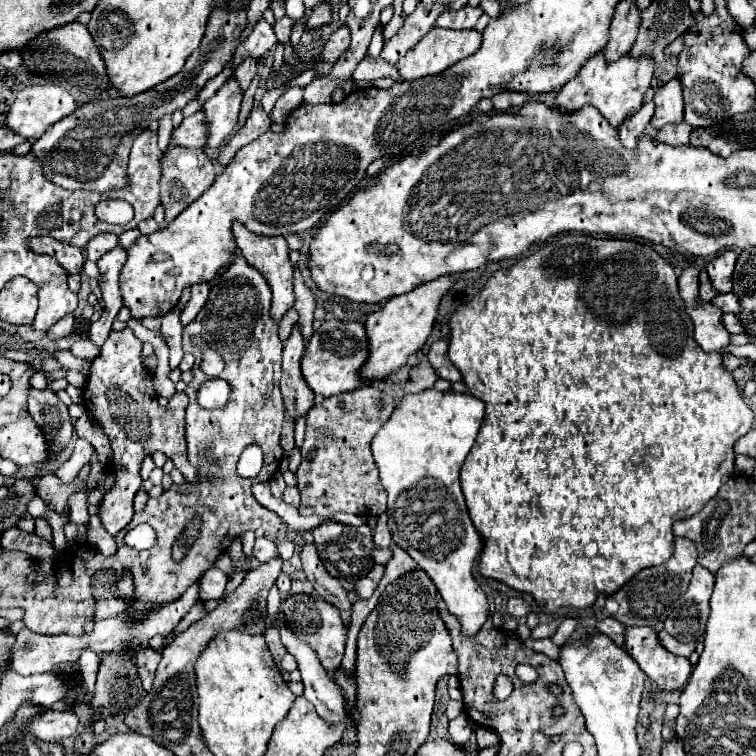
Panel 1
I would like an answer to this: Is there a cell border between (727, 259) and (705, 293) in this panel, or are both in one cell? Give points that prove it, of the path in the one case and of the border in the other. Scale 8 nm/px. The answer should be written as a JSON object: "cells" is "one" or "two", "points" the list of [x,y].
{"cells":"two","points":[[705,268],[708,272],[710,283],[712,283],[714,289],[716,289],[716,291],[719,294]]}

